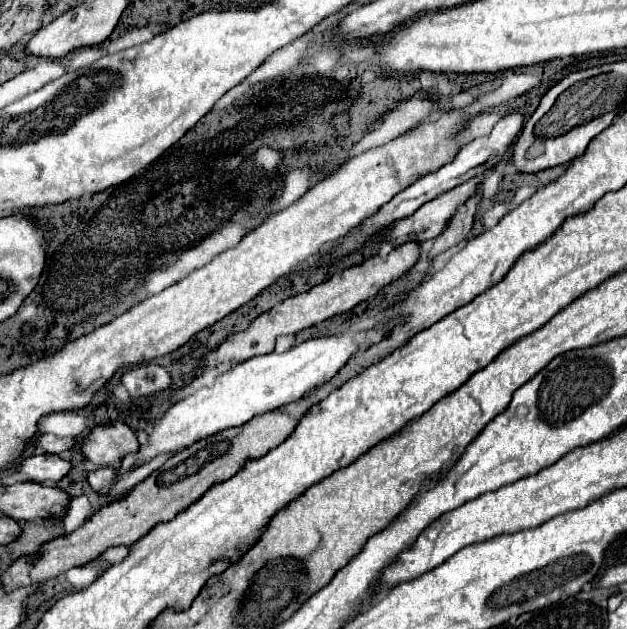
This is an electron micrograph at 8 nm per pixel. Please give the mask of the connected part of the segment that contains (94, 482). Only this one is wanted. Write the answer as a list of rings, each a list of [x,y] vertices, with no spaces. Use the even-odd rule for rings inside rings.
[[[100,468],[100,470],[88,474],[88,482],[94,488],[94,492],[98,492],[100,496],[108,496],[112,492],[114,484],[118,482],[118,476],[116,476],[116,470],[112,470],[112,468]]]

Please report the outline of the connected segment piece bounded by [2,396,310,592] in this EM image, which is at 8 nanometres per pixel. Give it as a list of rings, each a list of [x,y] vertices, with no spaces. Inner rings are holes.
[[[310,396],[288,404],[286,408],[280,408],[280,412],[274,410],[274,412],[256,416],[240,428],[228,428],[220,434],[214,434],[202,442],[196,442],[194,446],[186,448],[184,452],[176,454],[162,468],[158,468],[144,482],[140,482],[122,500],[100,508],[100,512],[96,512],[76,532],[44,544],[42,550],[34,556],[34,560],[32,558],[16,560],[2,574],[4,590],[12,592],[20,586],[32,586],[38,580],[46,582],[50,578],[56,578],[58,574],[62,574],[64,570],[68,570],[72,566],[88,564],[90,560],[98,558],[110,546],[136,542],[138,538],[148,534],[156,524],[172,520],[178,512],[182,512],[184,508],[194,504],[214,484],[228,480],[232,474],[236,474],[242,468],[242,464],[248,458],[260,458],[274,446],[282,444],[288,438],[288,434],[292,432],[292,428],[296,428],[300,416],[308,410],[308,406],[310,406]],[[178,472],[192,472],[192,474],[178,474]]]

